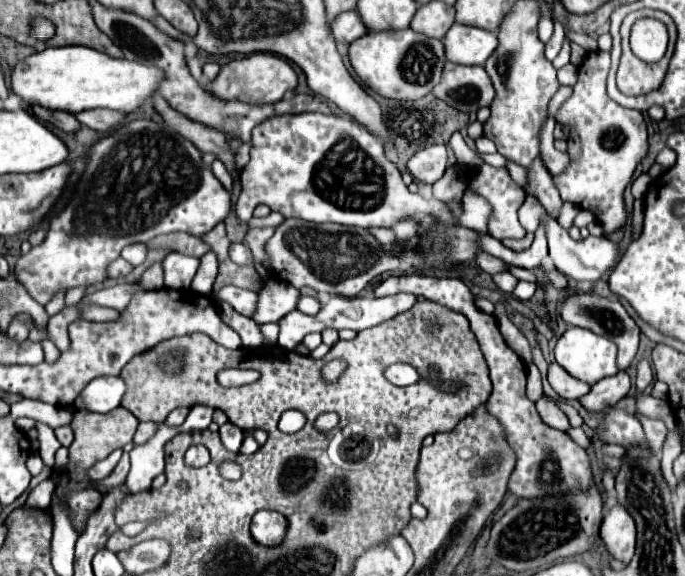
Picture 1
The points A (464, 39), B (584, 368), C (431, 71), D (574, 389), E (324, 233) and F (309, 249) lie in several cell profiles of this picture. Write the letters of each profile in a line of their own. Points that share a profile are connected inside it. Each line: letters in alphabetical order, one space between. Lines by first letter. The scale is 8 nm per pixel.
A
B
C
D
E F

